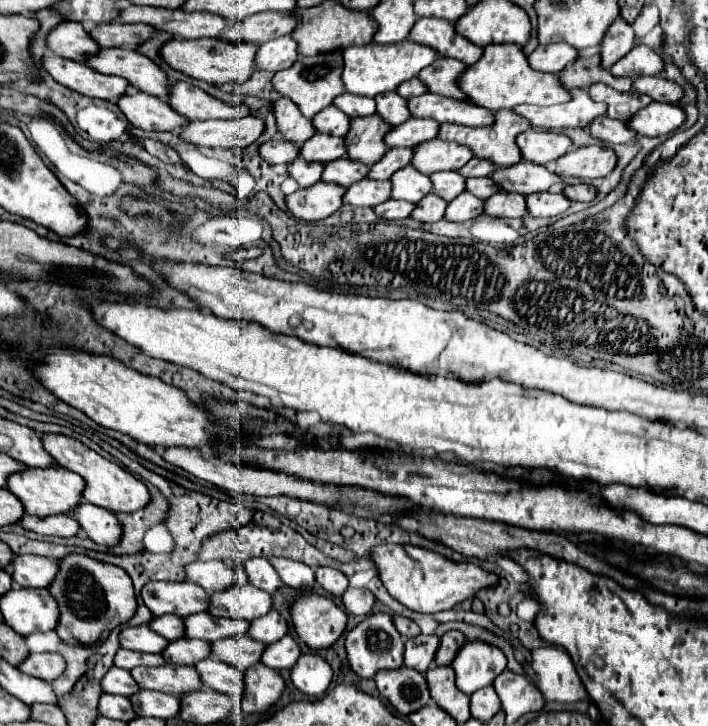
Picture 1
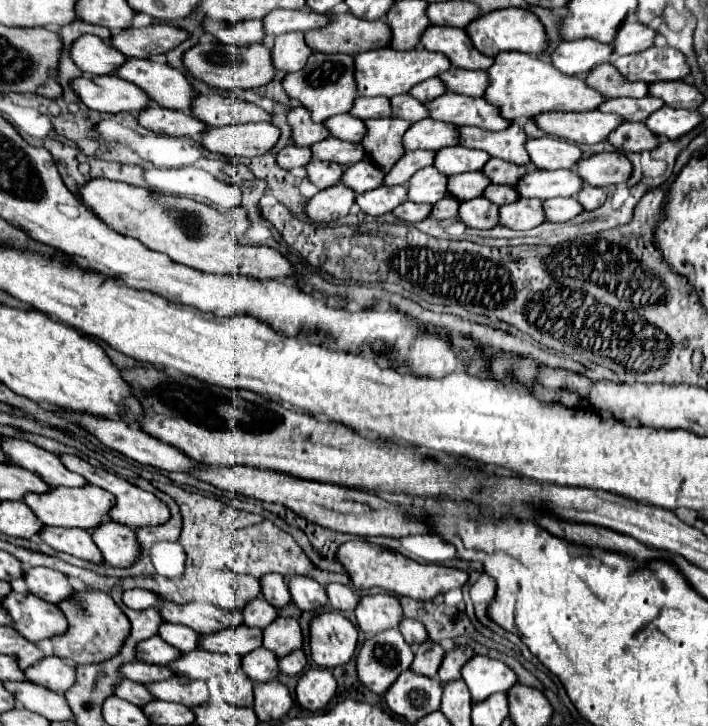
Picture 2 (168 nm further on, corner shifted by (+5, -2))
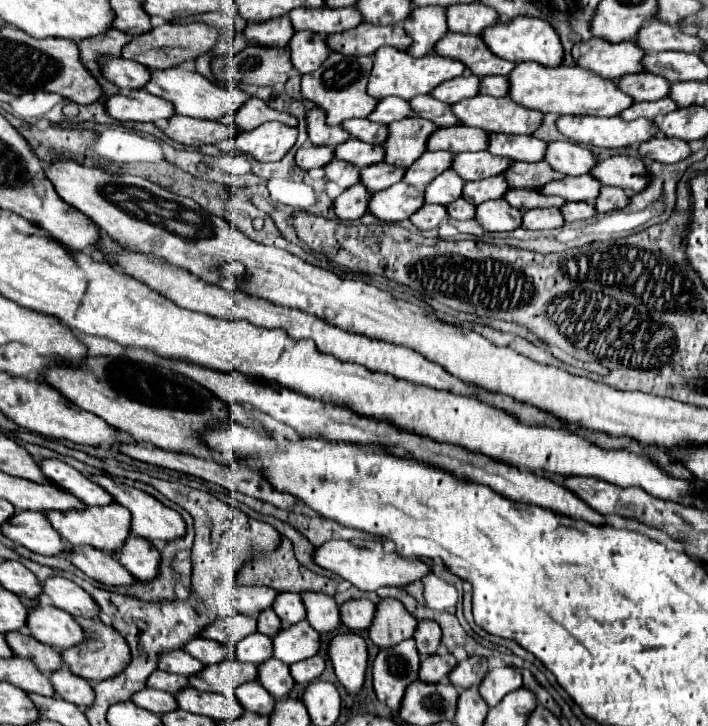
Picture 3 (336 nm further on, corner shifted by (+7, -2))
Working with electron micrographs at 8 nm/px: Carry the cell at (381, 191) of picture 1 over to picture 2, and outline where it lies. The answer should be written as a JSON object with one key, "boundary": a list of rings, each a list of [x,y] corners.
{"boundary":[[[378,186],[356,196],[356,204],[360,206],[360,210],[370,216],[392,212],[402,202],[406,202],[406,186]]]}

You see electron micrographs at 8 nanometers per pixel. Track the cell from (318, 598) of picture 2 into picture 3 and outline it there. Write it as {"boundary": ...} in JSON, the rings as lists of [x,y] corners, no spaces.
{"boundary":[[[308,592],[302,596],[302,600],[308,610],[306,620],[312,628],[316,628],[322,634],[330,634],[340,626],[340,608],[334,602],[334,598],[324,596],[320,592]]]}

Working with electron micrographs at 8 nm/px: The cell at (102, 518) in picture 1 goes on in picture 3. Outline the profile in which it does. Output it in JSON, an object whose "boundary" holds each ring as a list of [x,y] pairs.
{"boundary":[[[134,534],[128,538],[128,544],[120,552],[116,552],[116,556],[124,564],[124,568],[128,568],[128,572],[132,572],[132,576],[142,582],[154,582],[160,574],[160,552],[152,542],[142,540]]]}

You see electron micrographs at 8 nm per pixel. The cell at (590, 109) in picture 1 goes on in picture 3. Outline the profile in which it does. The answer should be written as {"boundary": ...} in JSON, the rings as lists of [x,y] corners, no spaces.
{"boundary":[[[562,115],[558,118],[556,126],[566,138],[570,138],[576,144],[602,148],[638,148],[642,142],[660,136],[658,126],[646,118],[626,122],[622,118]]]}

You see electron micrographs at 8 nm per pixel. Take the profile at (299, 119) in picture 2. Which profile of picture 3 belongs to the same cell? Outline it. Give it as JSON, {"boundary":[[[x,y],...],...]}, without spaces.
{"boundary":[[[322,108],[308,110],[308,136],[314,146],[338,146],[350,138],[350,134],[340,126],[332,128],[326,124],[326,112]]]}

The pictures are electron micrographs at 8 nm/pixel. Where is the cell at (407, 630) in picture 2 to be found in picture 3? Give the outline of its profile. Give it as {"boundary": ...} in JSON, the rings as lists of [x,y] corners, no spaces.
{"boundary":[[[420,620],[418,628],[416,628],[416,646],[418,652],[422,656],[432,656],[436,654],[438,646],[440,646],[440,638],[442,638],[442,630],[434,620]]]}

